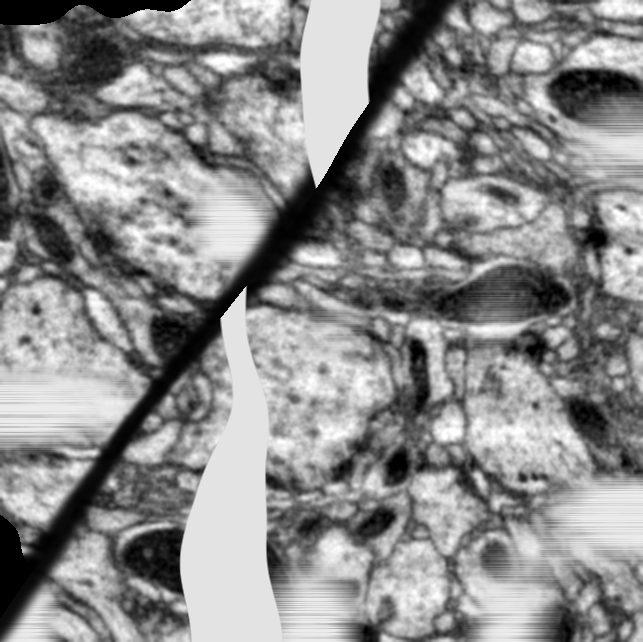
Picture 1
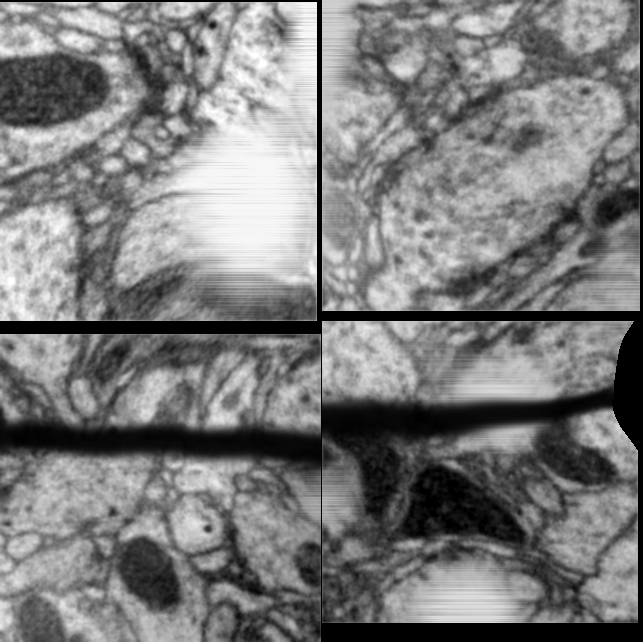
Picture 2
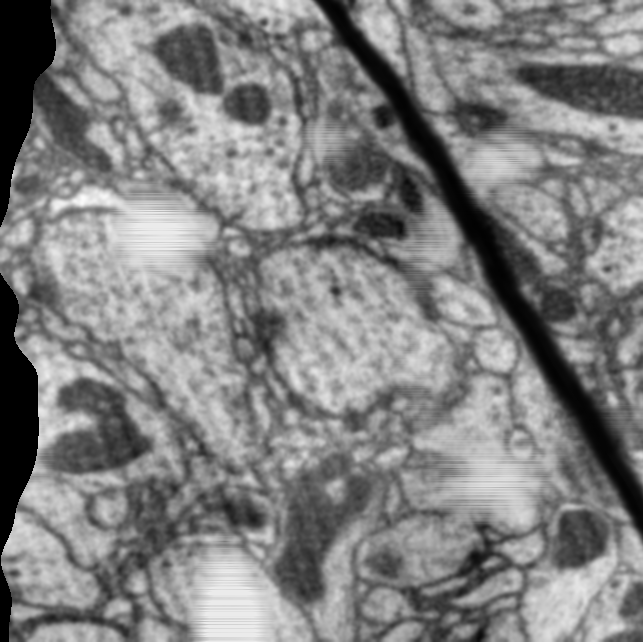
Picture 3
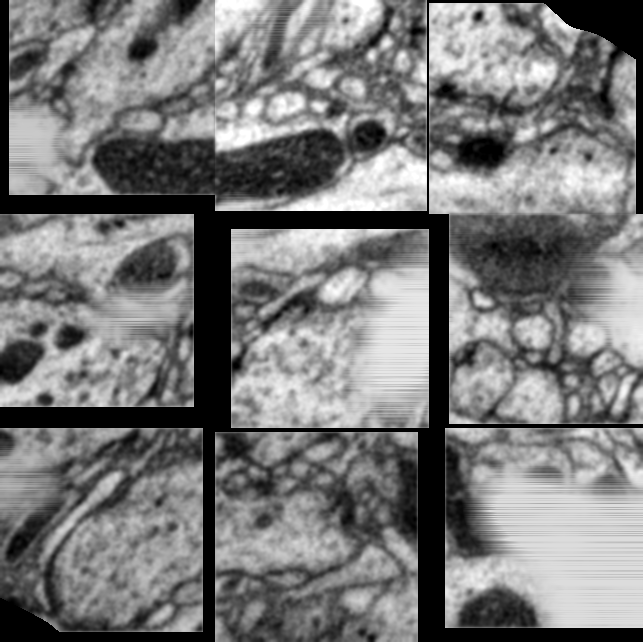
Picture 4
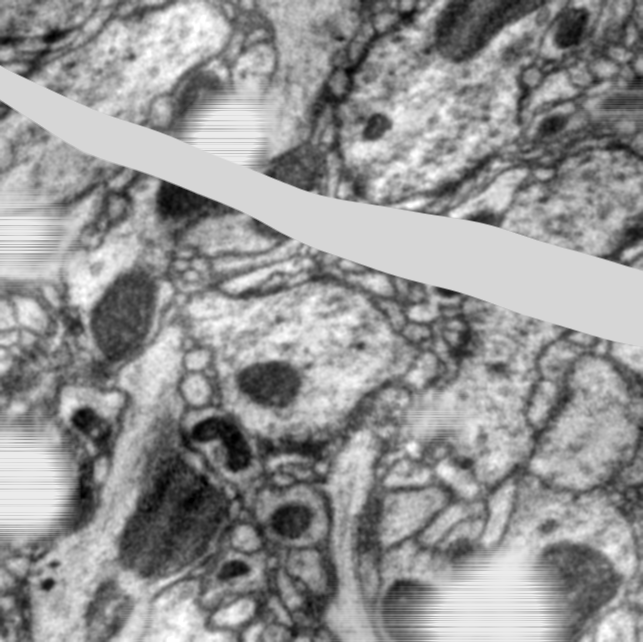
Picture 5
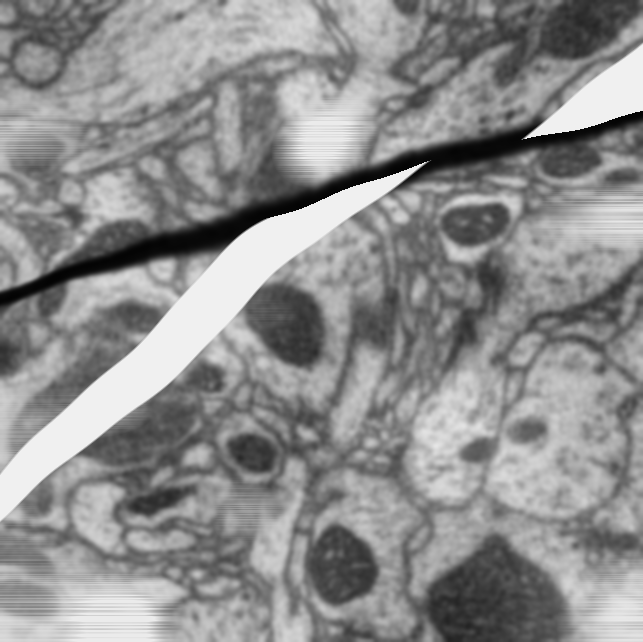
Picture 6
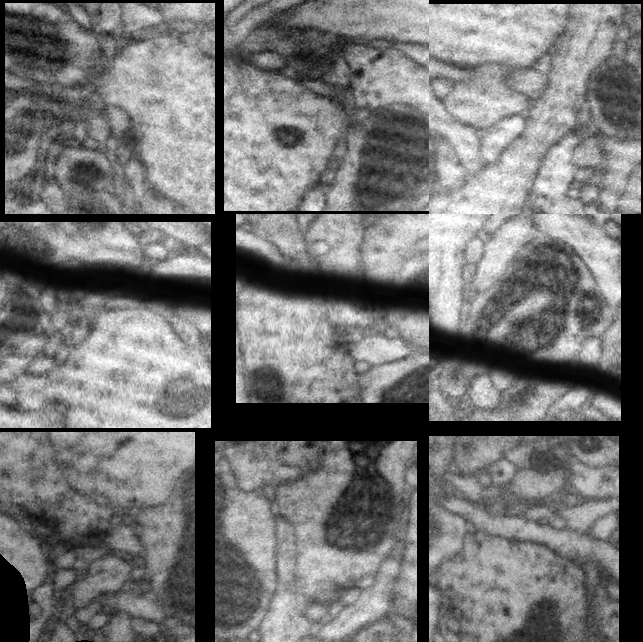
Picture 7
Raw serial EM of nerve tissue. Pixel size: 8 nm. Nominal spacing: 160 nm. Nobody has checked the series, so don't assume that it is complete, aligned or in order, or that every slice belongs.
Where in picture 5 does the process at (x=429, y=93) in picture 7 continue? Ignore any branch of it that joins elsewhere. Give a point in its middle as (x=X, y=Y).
(x=250, y=71)

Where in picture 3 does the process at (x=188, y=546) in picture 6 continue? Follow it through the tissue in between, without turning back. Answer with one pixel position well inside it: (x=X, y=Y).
(x=524, y=552)

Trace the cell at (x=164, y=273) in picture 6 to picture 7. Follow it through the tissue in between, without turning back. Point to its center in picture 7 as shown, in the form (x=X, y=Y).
(x=500, y=250)

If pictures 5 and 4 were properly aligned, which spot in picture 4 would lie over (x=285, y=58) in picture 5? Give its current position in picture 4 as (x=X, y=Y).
(x=50, y=227)

